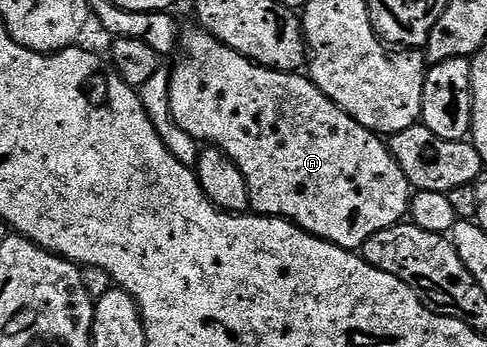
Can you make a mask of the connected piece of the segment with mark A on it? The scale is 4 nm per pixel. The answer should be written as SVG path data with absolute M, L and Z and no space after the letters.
M182 30L179 35L177 64L169 76L171 117L198 144L217 147L239 165L247 181L250 208L256 214L286 219L344 251L357 251L367 237L408 216L411 188L382 136L359 125L304 74L261 67L225 47L208 31L196 30Z

